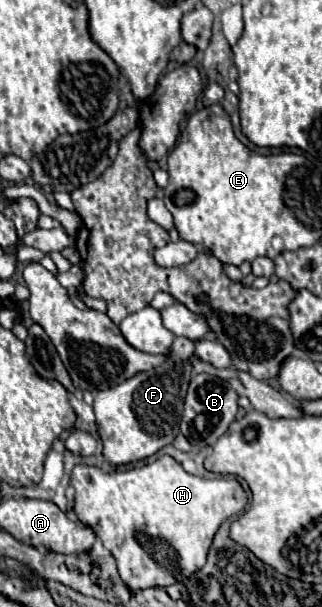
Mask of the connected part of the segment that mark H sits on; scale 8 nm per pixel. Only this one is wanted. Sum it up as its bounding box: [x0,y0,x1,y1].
[71,455,247,589]

